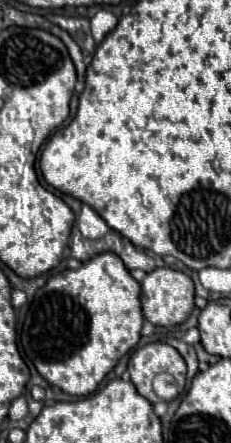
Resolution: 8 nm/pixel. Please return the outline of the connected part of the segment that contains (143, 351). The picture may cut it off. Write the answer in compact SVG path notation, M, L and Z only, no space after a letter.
M151 342L151 344L137 348L129 358L127 370L131 374L131 382L135 384L137 392L145 396L149 402L159 400L151 386L157 374L169 372L173 378L177 378L179 388L185 386L185 372L187 372L185 360L175 348L163 342Z

